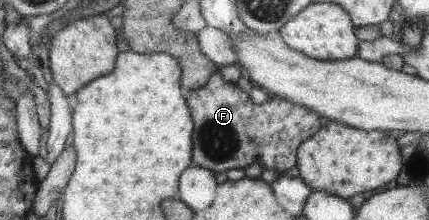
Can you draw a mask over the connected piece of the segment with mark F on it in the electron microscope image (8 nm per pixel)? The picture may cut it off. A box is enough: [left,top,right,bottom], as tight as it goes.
[183,69,320,174]

